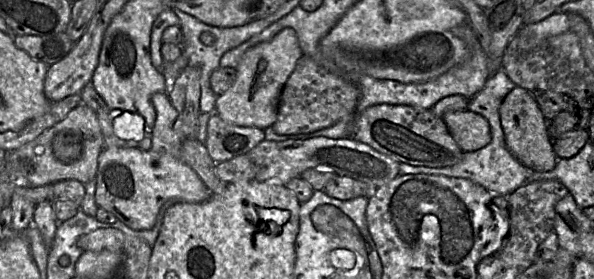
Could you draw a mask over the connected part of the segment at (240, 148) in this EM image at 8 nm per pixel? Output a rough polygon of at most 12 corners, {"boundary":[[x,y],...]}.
{"boundary":[[215,113],[205,146],[220,163],[247,154],[264,130],[227,123]]}

